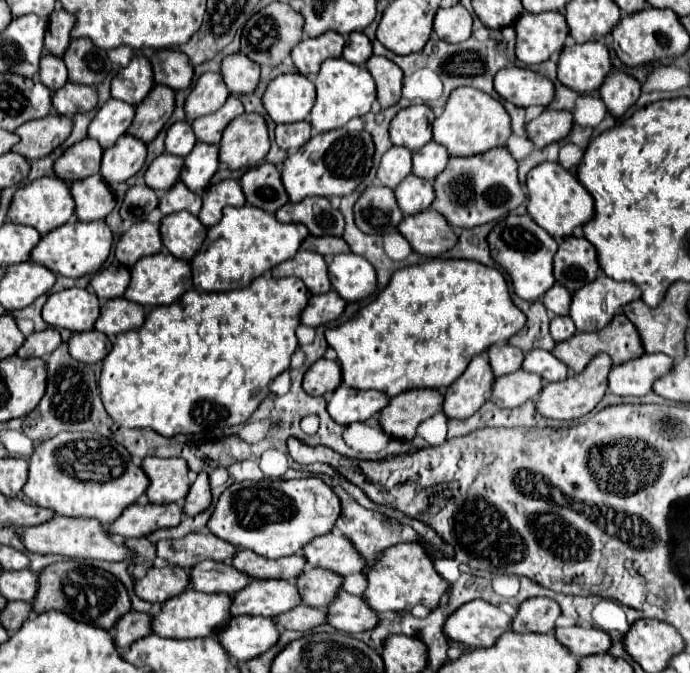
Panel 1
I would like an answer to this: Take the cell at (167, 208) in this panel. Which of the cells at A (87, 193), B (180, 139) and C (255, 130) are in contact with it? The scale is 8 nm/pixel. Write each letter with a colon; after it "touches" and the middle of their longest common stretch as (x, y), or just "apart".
A: apart
B: apart
C: apart

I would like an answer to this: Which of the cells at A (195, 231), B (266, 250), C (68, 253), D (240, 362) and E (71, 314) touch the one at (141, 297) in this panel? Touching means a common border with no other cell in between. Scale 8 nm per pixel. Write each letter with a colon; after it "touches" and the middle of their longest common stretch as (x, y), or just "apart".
A: touches (176, 256)
B: touches (192, 274)
C: apart
D: touches (172, 302)
E: apart

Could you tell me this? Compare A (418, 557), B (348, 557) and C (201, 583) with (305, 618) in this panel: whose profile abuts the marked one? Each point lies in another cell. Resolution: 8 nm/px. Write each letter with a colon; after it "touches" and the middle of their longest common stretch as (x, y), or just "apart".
A: apart
B: apart
C: apart

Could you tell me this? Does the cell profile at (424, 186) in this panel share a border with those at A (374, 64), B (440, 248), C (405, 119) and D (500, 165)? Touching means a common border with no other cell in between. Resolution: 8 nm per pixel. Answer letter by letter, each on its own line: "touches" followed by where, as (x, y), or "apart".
A: apart
B: touches (418, 212)
C: apart
D: touches (435, 194)

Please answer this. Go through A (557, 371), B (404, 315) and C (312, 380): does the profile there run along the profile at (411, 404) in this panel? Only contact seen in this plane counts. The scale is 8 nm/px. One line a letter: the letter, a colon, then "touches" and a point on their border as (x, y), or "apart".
A: apart
B: touches (417, 389)
C: apart

